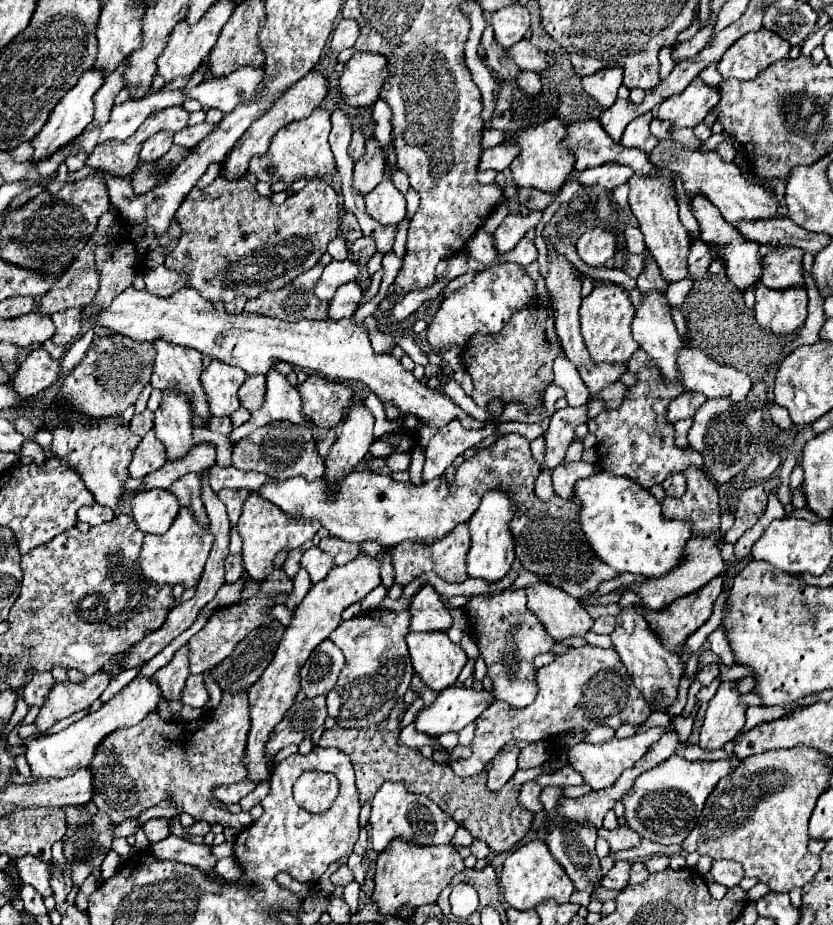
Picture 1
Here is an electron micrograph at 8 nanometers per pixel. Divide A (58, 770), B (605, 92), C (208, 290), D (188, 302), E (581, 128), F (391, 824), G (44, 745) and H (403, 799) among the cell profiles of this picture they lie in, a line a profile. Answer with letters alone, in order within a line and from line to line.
A G
B
C
D
E
F H

